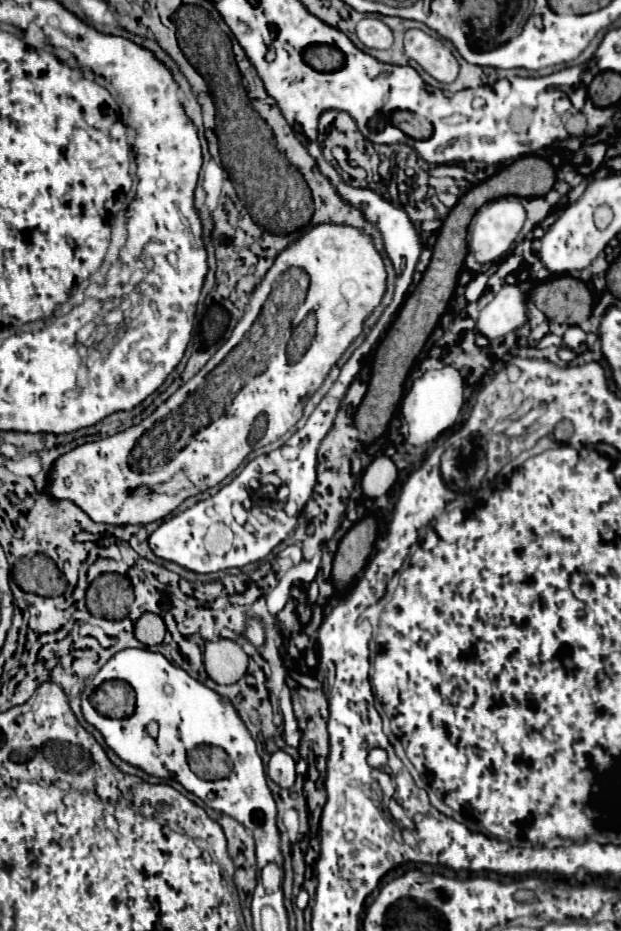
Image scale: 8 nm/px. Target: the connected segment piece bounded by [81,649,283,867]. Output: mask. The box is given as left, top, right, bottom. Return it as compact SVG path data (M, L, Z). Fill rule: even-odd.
M123 649L115 653L93 677L91 687L87 687L85 691L87 693L81 695L83 717L87 723L99 729L105 743L115 751L119 759L143 769L153 777L177 779L187 791L209 791L205 797L205 803L209 807L233 817L245 829L253 831L253 839L257 841L257 865L263 867L269 861L283 865L283 855L279 849L281 843L277 827L277 807L267 787L265 766L261 763L253 737L249 735L245 723L241 721L229 699L217 695L203 683L189 677L183 669L175 667L161 653L147 649ZM107 679L123 679L133 685L137 693L137 709L131 719L105 719L91 705L89 697L93 689L97 689ZM151 721L159 725L157 737L147 731L147 725ZM203 743L219 745L227 751L233 761L233 771L227 779L203 781L191 771L187 763L187 753Z

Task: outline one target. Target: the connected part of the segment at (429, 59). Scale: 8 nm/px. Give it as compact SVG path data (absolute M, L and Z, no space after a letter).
M409 29L405 33L405 53L441 83L453 83L459 75L459 63L453 53L421 29Z

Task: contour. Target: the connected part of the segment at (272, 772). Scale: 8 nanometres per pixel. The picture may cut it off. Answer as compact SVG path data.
M275 751L273 759L269 761L267 775L279 785L279 787L291 787L295 783L295 761L285 751Z

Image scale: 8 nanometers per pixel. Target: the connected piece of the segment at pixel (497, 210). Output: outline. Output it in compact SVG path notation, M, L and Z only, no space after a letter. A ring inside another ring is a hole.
M495 199L485 203L473 217L468 228L468 249L475 253L475 259L479 263L493 263L495 259L501 259L517 239L519 231L525 223L525 209L517 199Z

